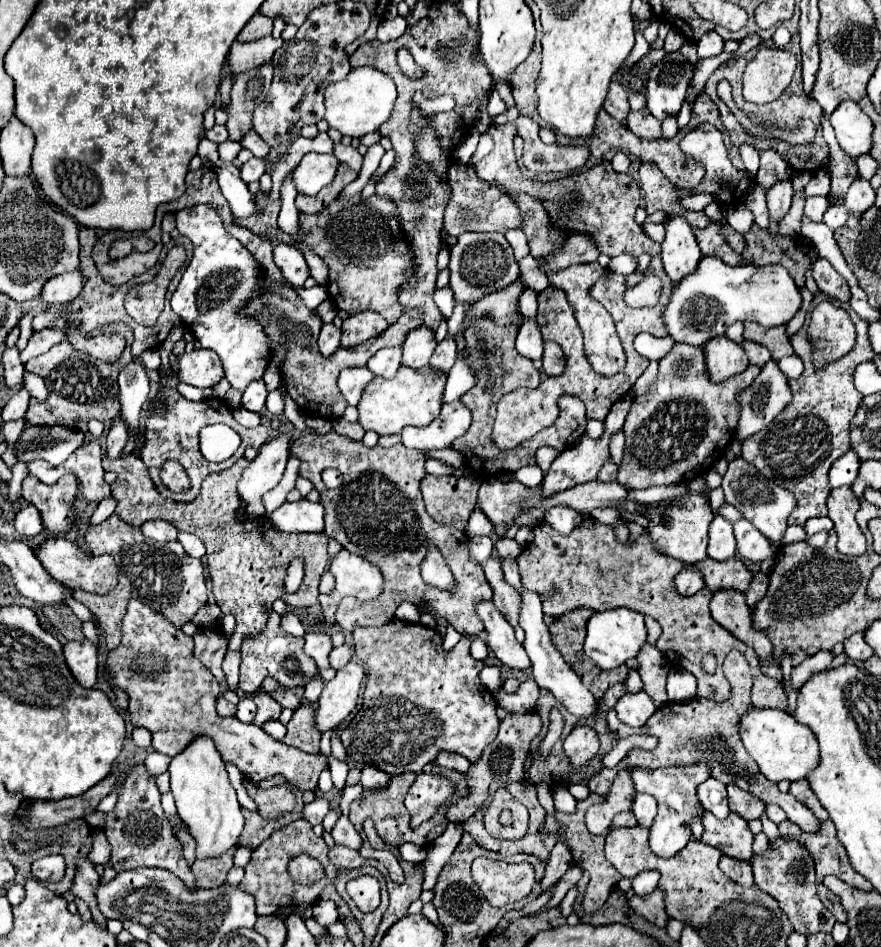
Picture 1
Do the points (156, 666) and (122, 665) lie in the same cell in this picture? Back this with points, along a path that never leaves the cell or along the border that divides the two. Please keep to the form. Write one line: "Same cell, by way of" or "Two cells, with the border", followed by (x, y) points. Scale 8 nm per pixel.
Same cell, by way of (139, 661)

